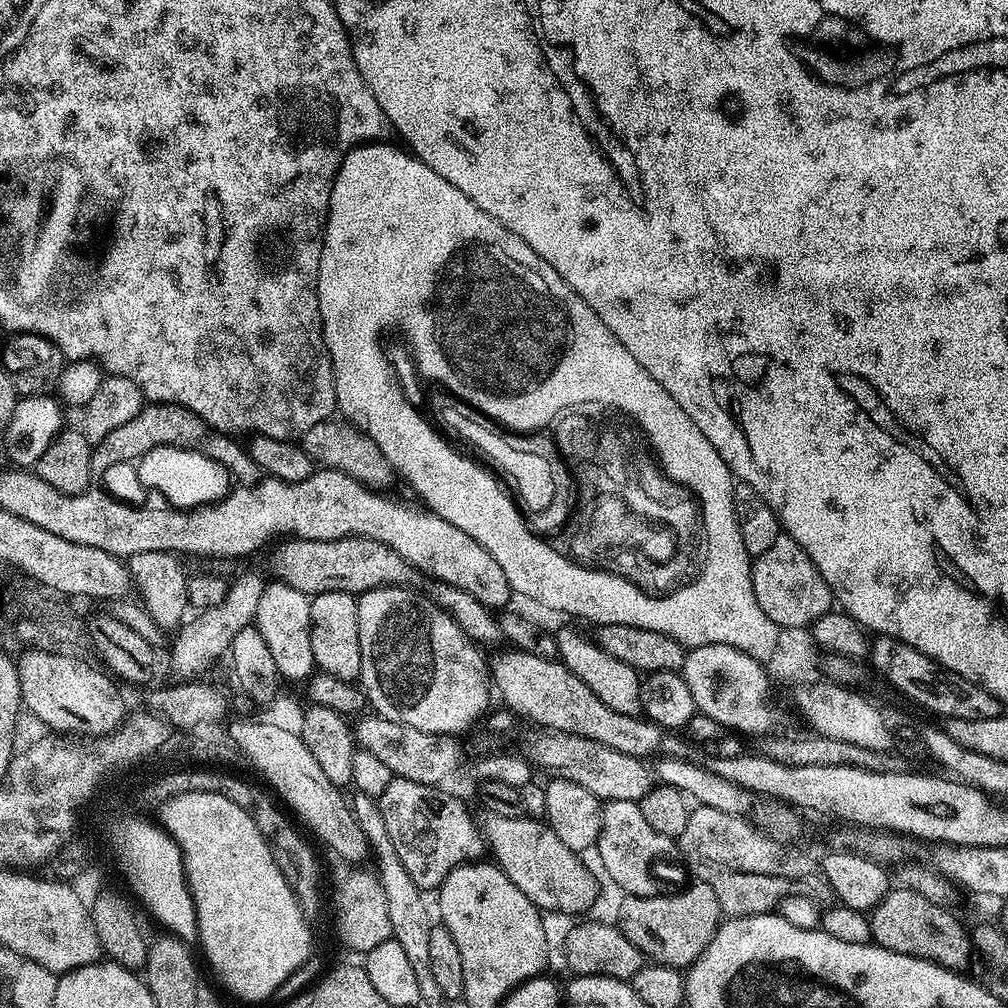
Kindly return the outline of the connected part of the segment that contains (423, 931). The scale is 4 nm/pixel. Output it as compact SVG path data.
M353 791L350 796L352 813L362 826L368 839L371 853L376 856L376 866L382 890L386 890L386 902L390 906L390 924L393 937L402 946L406 958L410 958L410 966L414 966L414 974L418 977L421 997L435 997L438 993L438 982L434 982L434 973L430 971L430 930L434 926L434 916L428 913L428 904L424 901L425 893L406 874L406 866L394 854L394 842L390 842L390 834L386 834L386 822L382 822L382 810L379 803L365 792Z

